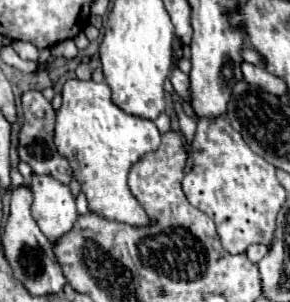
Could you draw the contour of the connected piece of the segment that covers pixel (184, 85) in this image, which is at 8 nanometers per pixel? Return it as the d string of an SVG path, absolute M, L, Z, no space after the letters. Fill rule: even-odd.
M175 69L175 71L171 73L171 83L173 83L173 89L175 89L175 93L177 93L181 99L185 99L185 101L191 101L189 75L185 75L185 73L181 73L179 69Z

